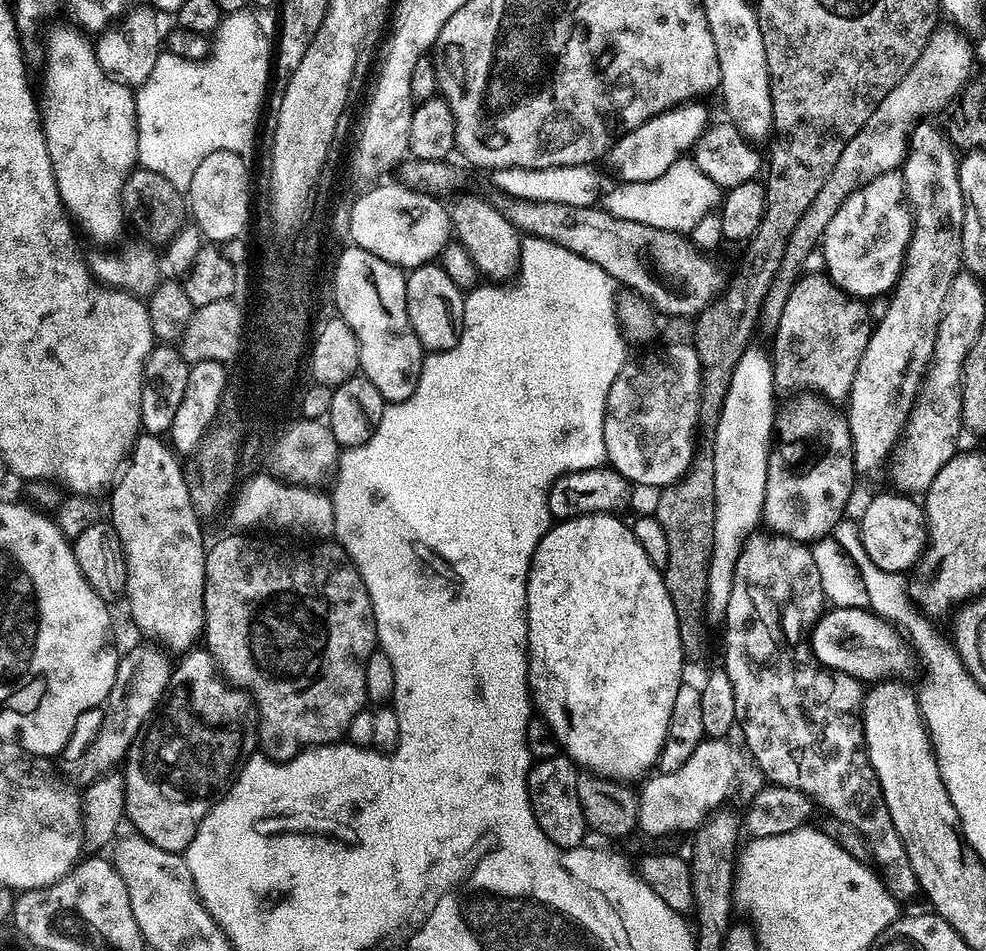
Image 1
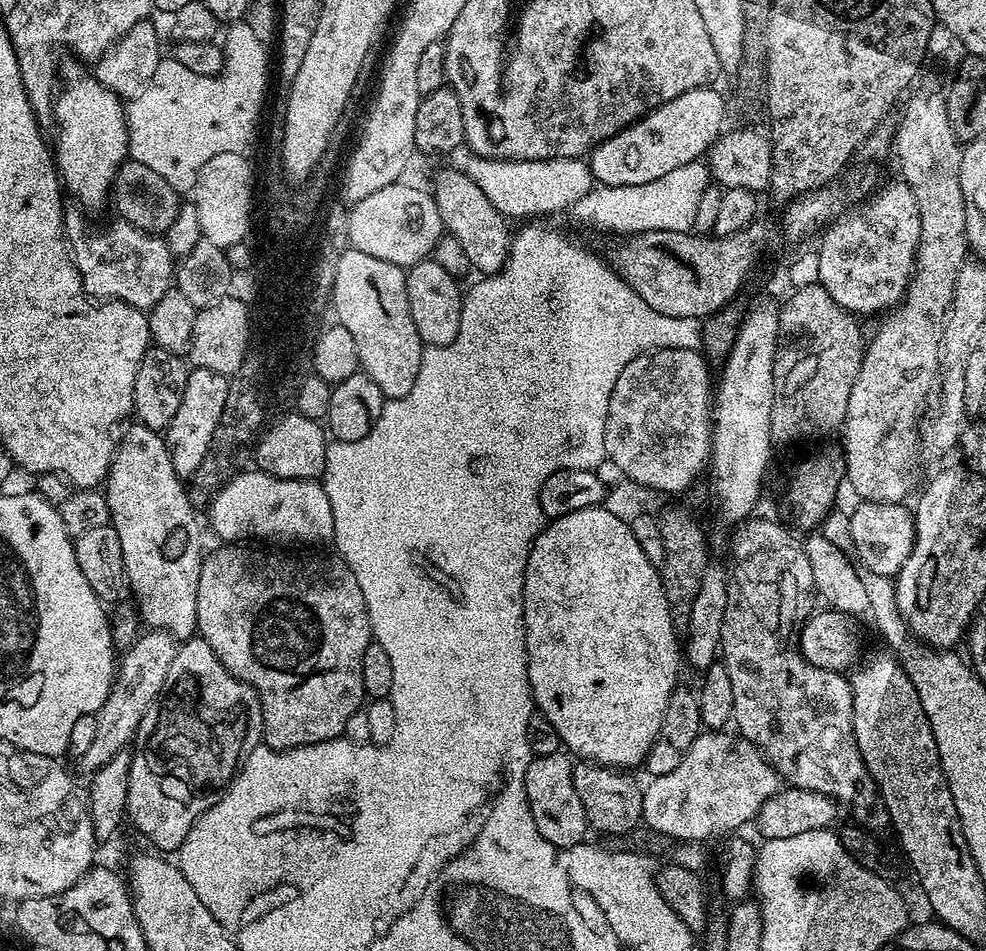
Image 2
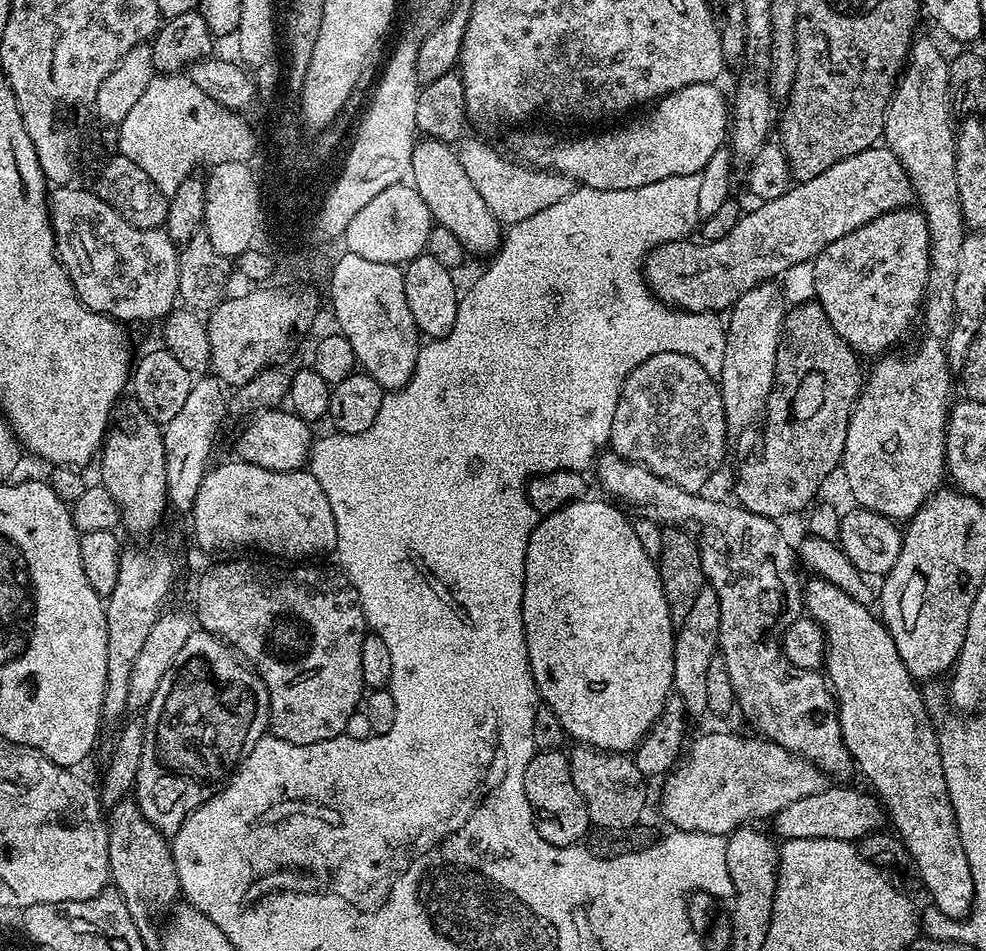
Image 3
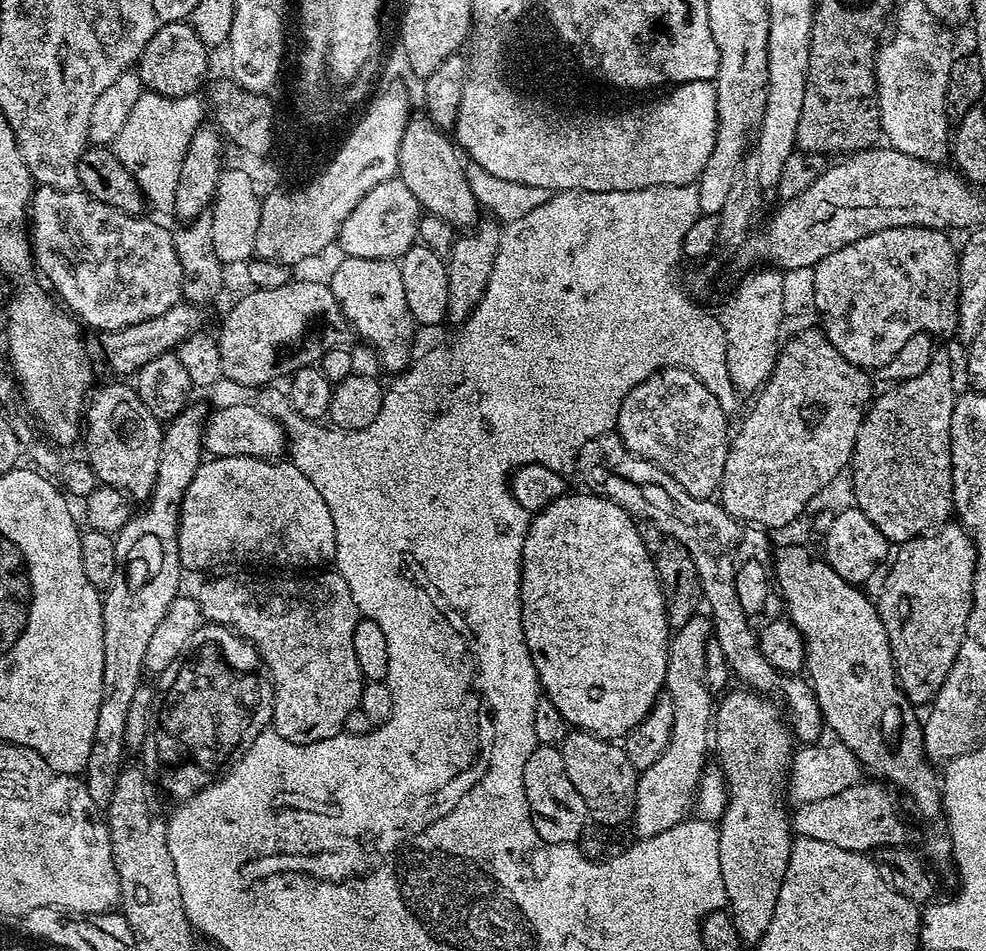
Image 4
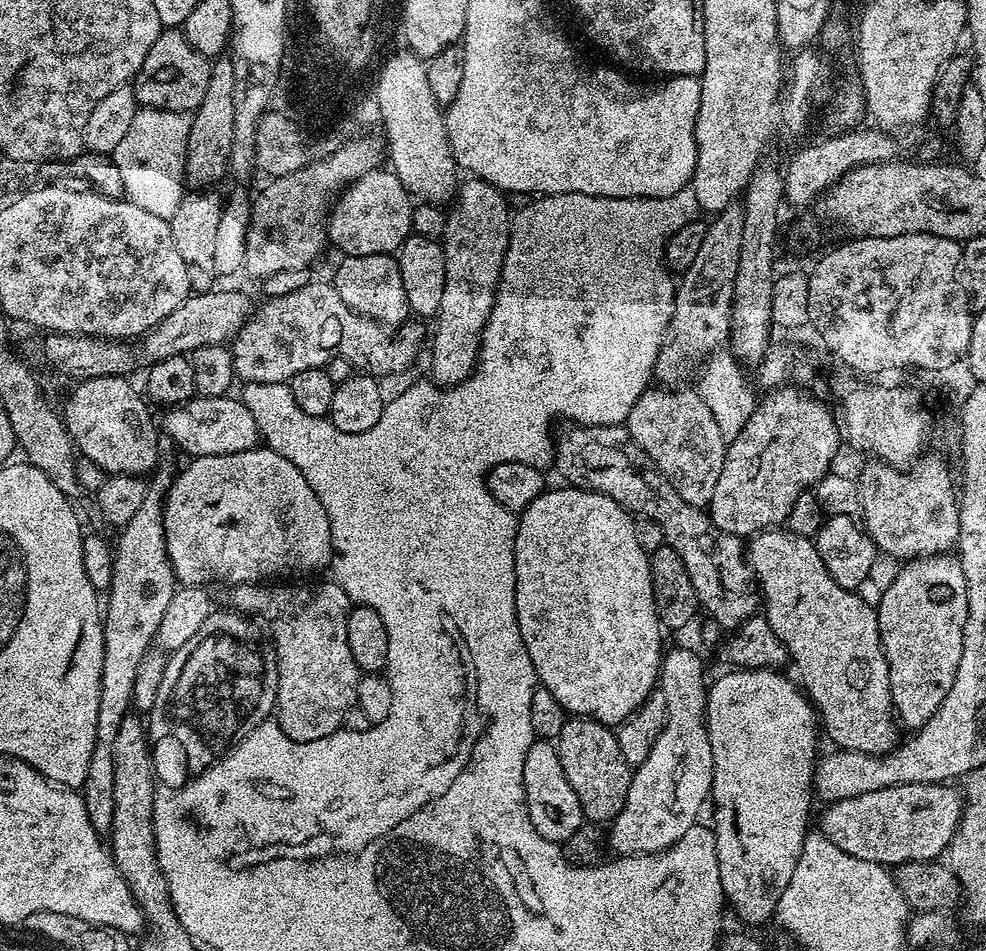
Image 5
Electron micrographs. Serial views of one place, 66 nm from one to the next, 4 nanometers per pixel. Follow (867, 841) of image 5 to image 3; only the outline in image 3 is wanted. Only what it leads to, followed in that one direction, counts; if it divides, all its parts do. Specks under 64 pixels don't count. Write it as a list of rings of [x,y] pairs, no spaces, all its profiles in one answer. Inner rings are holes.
[[[826,786],[818,794],[810,794],[806,798],[798,798],[798,802],[790,802],[790,806],[782,806],[782,810],[771,817],[771,831],[781,841],[794,838],[834,838],[859,842],[866,834],[881,831],[886,824],[886,812],[879,799],[865,792],[859,792],[856,788]]]

